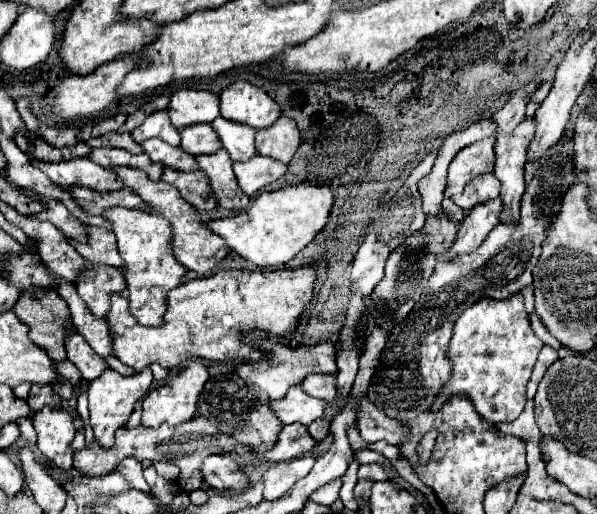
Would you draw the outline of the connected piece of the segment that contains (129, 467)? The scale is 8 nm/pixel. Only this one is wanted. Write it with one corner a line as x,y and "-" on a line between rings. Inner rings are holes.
125,458
125,460
117,466
117,472
127,480
129,488
135,488
135,490
139,490
139,492
145,492
147,496
151,494
147,482
145,482
145,478
143,478
143,468
141,468
141,464
139,464
137,460

